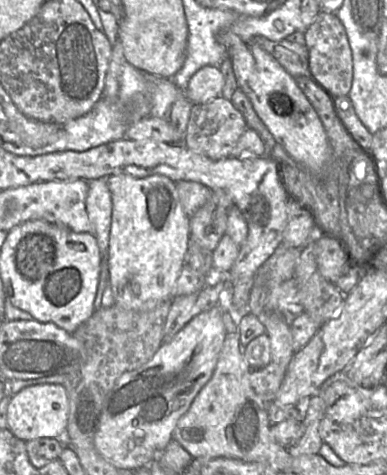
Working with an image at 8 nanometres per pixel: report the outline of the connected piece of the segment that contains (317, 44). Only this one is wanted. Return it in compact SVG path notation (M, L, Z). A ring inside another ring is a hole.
M320 11L304 35L312 78L332 97L348 95L353 79L352 52L345 29L337 15Z

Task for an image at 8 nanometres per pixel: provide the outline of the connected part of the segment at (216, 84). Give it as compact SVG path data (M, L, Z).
M204 66L190 78L185 96L192 105L204 104L219 97L223 85L224 79L219 67Z

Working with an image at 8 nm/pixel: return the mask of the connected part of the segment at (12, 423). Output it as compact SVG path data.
M39 384L23 388L10 397L7 409L8 429L24 442L38 438L60 439L68 424L69 400L60 384Z

